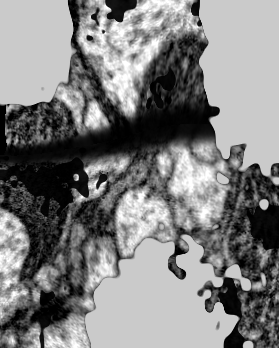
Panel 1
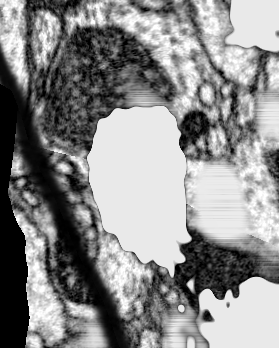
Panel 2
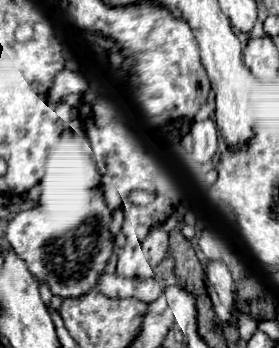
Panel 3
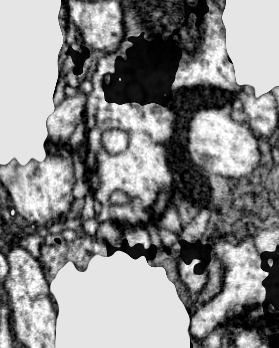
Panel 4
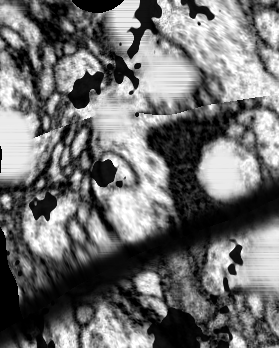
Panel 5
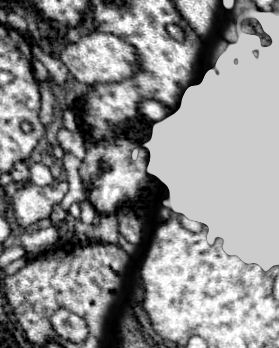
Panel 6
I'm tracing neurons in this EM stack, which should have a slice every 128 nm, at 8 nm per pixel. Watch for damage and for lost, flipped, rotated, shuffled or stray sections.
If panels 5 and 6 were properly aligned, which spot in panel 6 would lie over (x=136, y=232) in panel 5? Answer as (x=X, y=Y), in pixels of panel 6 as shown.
(x=112, y=211)

